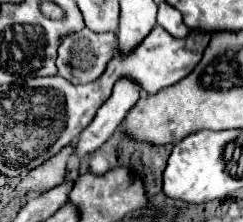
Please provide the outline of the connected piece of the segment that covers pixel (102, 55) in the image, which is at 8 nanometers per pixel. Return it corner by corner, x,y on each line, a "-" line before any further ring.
82,29
66,37
58,49
58,75
78,83
92,83
106,71
110,59
116,53
116,35
114,33
94,33

